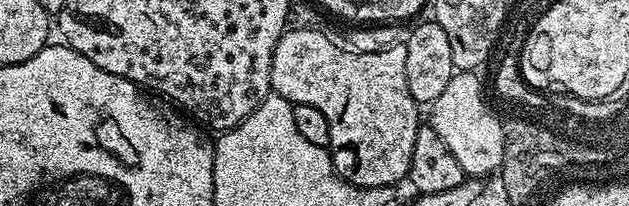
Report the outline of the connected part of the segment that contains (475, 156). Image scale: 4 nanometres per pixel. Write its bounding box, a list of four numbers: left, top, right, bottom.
[429,71,505,178]

